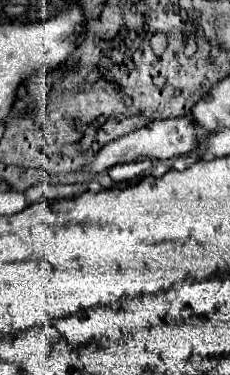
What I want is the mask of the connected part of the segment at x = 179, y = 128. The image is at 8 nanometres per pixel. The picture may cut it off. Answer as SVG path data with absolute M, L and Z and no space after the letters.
M176 117L176 119L166 119L166 121L154 121L150 123L150 127L138 129L134 133L128 133L120 139L114 139L110 143L106 143L86 165L82 165L78 171L82 173L102 173L108 171L110 167L118 165L118 163L132 163L136 159L170 159L170 157L178 157L188 153L194 143L194 129L196 125L192 123L192 119L188 117Z

